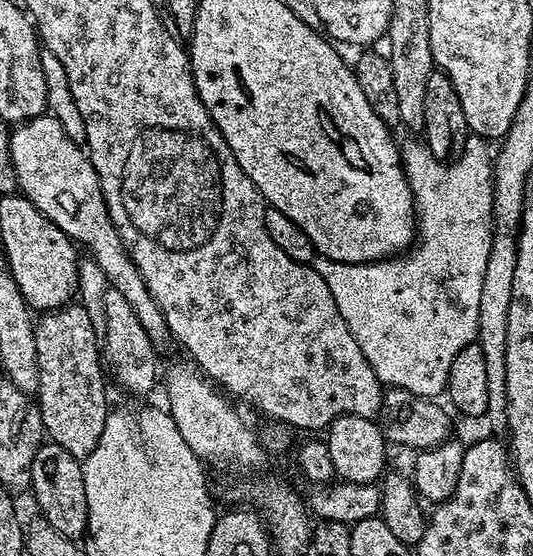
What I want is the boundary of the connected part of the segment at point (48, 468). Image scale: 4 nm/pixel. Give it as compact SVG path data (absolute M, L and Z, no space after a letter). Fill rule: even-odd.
M52 442L42 443L41 448L35 454L35 462L31 462L31 496L37 499L37 508L40 519L47 523L59 534L63 534L69 540L77 540L84 537L89 531L87 522L87 486L83 482L83 464L82 461L75 459L63 446Z

